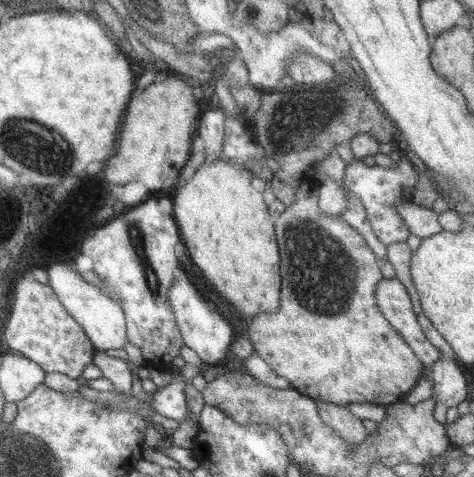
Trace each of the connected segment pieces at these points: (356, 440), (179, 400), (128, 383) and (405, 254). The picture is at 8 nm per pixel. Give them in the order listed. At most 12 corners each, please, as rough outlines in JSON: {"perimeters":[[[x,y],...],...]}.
{"perimeters":[[[318,401],[324,424],[348,446],[369,432],[348,408]],[[186,363],[170,385],[151,394],[152,409],[178,423],[190,419],[186,382],[201,370]],[[95,351],[93,364],[114,384],[114,392],[132,396],[129,364]],[[406,241],[387,245],[387,260],[396,278],[406,286],[415,314],[422,313],[410,264],[412,249]]]}

